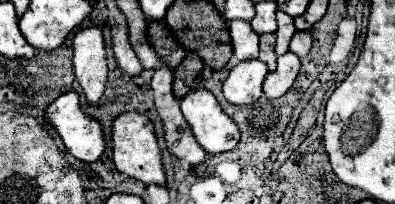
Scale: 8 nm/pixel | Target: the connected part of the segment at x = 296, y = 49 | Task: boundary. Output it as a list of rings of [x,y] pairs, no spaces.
[[[295,32],[295,36],[291,38],[291,44],[289,44],[289,52],[297,54],[299,58],[305,58],[309,48],[311,48],[311,34],[309,32]]]

